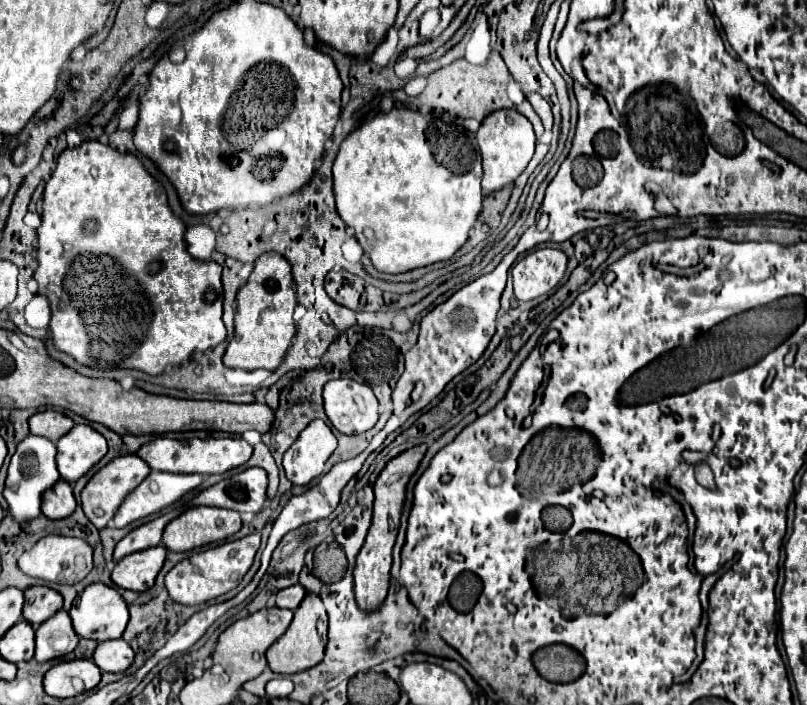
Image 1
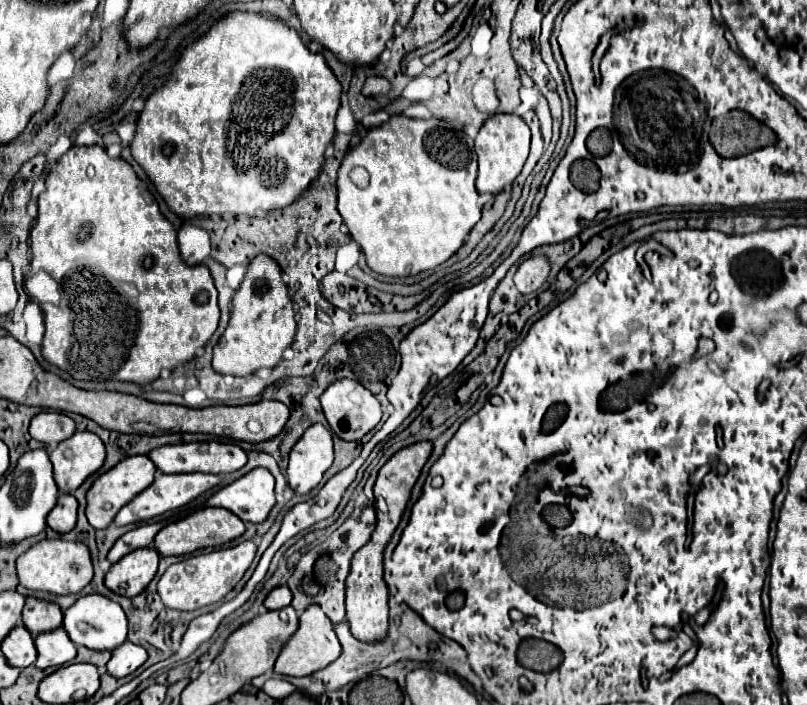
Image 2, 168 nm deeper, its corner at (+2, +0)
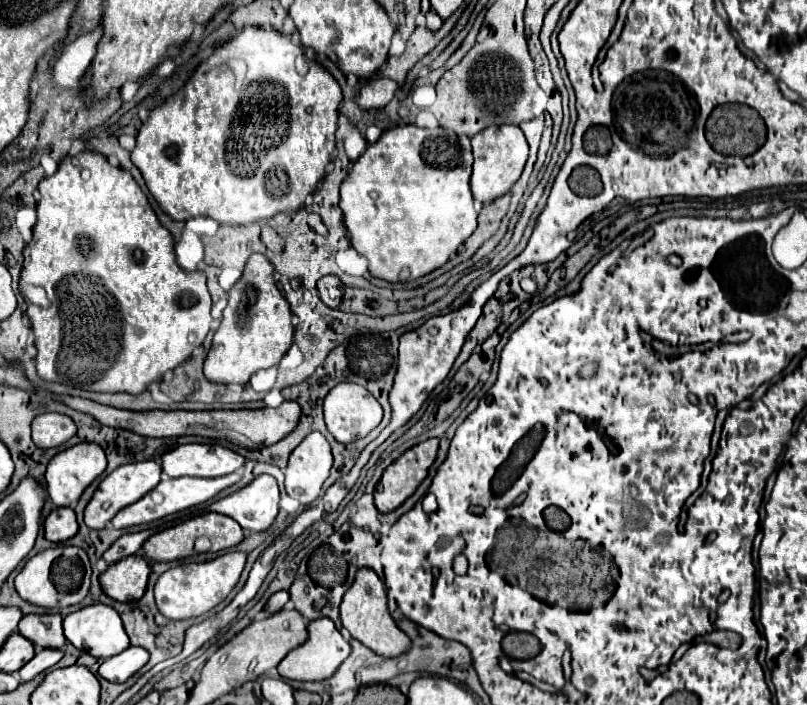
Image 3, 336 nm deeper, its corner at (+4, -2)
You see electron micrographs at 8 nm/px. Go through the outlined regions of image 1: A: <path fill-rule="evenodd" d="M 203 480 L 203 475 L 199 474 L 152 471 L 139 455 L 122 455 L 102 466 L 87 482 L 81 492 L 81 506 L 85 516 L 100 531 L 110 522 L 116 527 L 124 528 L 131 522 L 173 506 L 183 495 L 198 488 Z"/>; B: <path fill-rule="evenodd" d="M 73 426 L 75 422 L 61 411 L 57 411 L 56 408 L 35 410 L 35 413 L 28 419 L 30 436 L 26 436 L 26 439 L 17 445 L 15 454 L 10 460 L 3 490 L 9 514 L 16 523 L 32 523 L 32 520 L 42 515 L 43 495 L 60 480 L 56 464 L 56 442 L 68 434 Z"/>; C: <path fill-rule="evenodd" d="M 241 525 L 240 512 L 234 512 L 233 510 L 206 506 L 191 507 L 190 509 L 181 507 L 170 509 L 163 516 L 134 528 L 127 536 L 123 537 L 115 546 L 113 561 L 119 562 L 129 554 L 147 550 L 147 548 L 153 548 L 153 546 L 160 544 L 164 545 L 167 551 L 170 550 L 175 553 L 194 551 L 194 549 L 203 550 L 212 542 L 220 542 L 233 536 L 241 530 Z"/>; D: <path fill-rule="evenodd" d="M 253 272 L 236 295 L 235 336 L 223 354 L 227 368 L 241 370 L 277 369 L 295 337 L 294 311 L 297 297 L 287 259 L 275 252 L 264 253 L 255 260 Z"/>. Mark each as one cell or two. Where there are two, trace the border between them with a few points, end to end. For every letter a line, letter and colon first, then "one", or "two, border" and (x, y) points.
A: two, border (151, 470), (121, 502), (111, 518), (112, 521)
B: two, border (30, 434), (33, 433), (46, 437), (55, 443)
C: two, border (183, 509), (164, 528), (161, 534), (161, 543)
D: one

